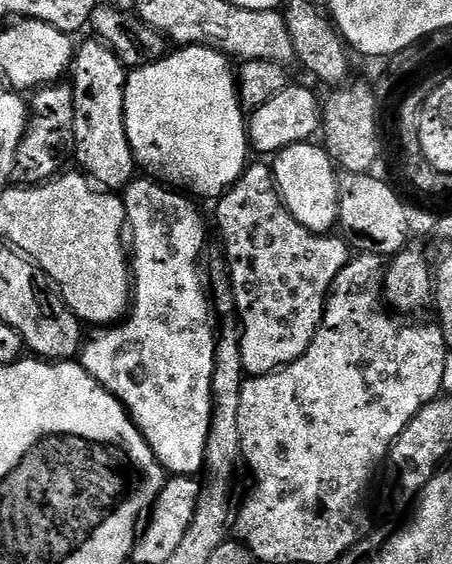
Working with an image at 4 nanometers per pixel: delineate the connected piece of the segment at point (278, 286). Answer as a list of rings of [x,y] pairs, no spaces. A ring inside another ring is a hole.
[[[249,163],[244,169],[244,173],[239,176],[234,183],[228,187],[228,191],[215,201],[216,204],[216,228],[220,231],[220,240],[225,260],[228,261],[228,277],[232,279],[232,293],[236,303],[236,316],[240,325],[240,341],[242,342],[242,366],[248,376],[265,376],[271,372],[277,372],[279,368],[284,368],[290,362],[302,358],[314,338],[314,334],[319,330],[320,323],[324,317],[324,303],[328,301],[328,292],[332,288],[334,278],[348,265],[350,259],[350,245],[347,239],[339,238],[332,244],[332,252],[324,252],[323,235],[311,232],[306,226],[302,226],[290,214],[290,210],[284,205],[279,192],[276,191],[276,181],[271,167],[264,164]]]

